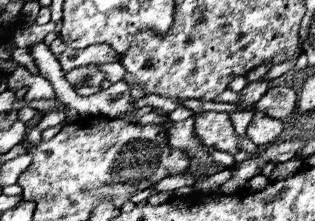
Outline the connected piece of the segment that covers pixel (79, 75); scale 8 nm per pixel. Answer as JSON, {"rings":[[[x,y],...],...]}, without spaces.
{"rings":[[[82,66],[82,68],[74,68],[72,72],[66,74],[66,80],[76,88],[76,86],[86,86],[86,82],[90,78],[98,76],[100,80],[106,80],[106,76],[96,68],[96,66]]]}

